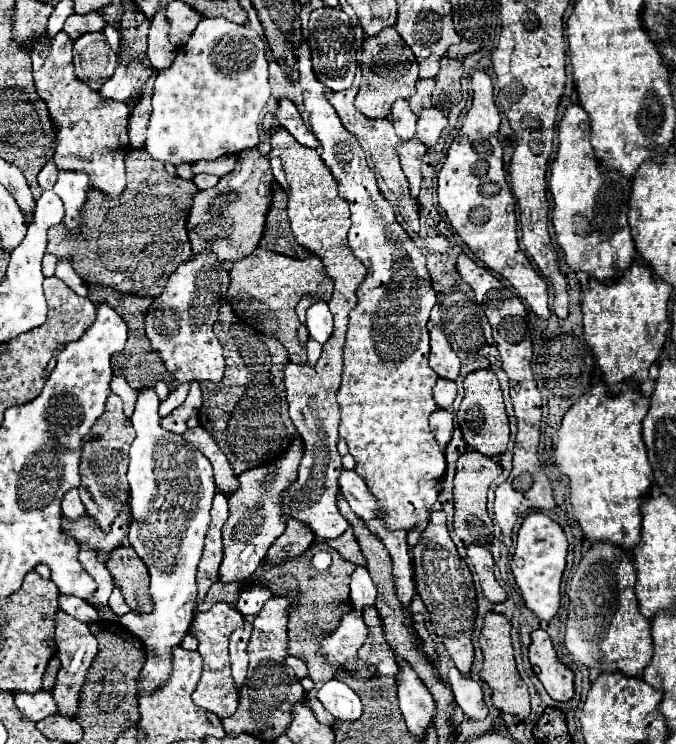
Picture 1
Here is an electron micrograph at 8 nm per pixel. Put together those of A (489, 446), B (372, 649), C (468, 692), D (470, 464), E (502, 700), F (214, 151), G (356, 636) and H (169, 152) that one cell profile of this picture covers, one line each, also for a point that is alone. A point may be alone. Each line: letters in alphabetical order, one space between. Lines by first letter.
A
B
C
D
E
F H
G

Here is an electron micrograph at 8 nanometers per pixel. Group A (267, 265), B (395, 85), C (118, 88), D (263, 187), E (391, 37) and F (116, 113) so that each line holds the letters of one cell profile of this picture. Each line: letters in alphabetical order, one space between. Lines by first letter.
A
B E
C
D
F

